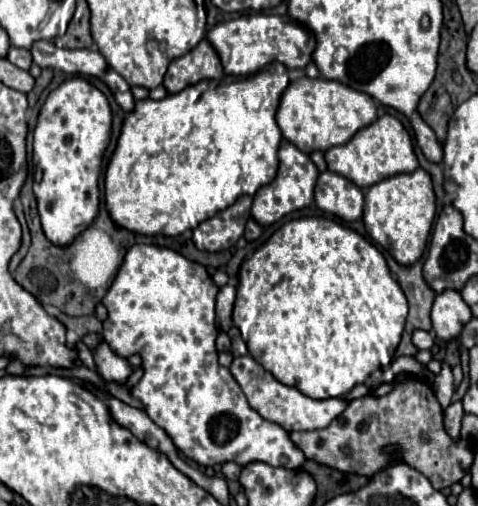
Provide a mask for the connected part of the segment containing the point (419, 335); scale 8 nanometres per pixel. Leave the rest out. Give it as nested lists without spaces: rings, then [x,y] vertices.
[[[414,330],[412,332],[412,344],[418,348],[418,350],[430,350],[434,340],[430,340],[430,334],[426,330]]]

